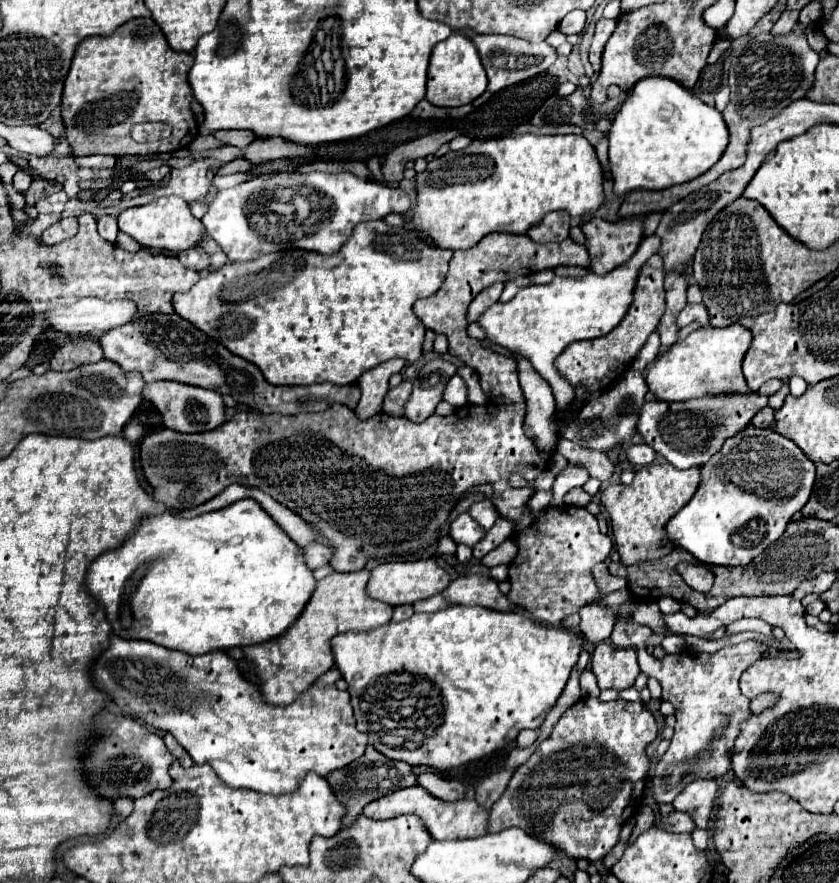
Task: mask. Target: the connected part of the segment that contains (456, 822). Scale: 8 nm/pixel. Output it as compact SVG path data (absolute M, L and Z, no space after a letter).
M406 787L402 791L394 791L382 799L376 799L374 803L368 803L364 807L364 815L368 819L392 819L404 813L414 813L424 819L432 839L446 841L446 839L470 839L470 837L482 837L488 833L488 811L476 803L476 799L462 799L462 801L442 801L434 799L424 787Z

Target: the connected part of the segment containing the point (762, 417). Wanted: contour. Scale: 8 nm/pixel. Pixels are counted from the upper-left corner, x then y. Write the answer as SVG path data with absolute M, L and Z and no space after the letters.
M764 407L762 411L758 411L752 419L752 425L756 427L764 427L764 429L772 429L776 425L776 419L774 419L774 409L772 407Z

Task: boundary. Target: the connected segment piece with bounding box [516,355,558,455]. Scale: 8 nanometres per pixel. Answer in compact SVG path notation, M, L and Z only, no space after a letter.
M516 355L518 363L518 377L520 377L520 387L526 397L526 421L524 429L530 439L538 445L538 449L546 455L554 453L556 447L556 433L552 431L552 417L556 411L554 405L554 395L550 385L536 373L536 369L528 363L526 357Z

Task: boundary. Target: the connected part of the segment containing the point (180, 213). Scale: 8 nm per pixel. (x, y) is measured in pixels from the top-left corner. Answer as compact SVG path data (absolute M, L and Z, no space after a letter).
M164 197L164 199L158 199L150 205L126 209L118 217L118 227L120 227L120 231L128 233L132 239L136 239L144 247L168 249L172 253L192 249L192 247L200 245L204 241L204 237L208 235L202 221L194 219L188 203L180 197Z

